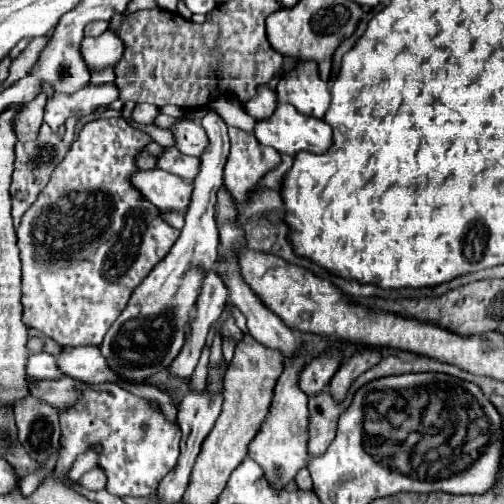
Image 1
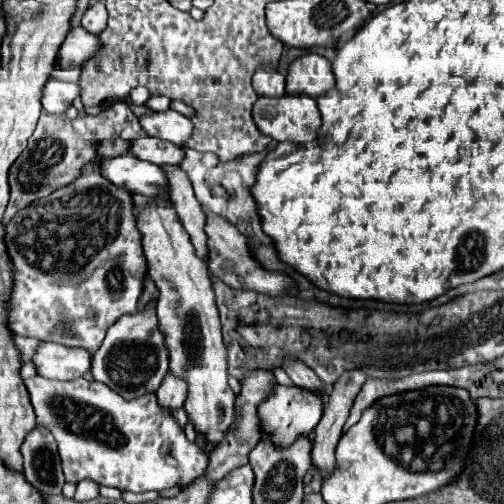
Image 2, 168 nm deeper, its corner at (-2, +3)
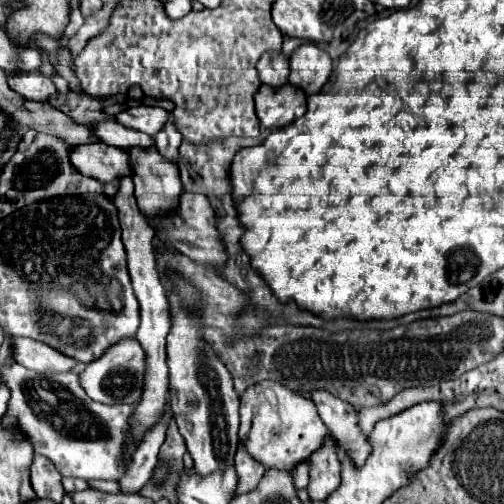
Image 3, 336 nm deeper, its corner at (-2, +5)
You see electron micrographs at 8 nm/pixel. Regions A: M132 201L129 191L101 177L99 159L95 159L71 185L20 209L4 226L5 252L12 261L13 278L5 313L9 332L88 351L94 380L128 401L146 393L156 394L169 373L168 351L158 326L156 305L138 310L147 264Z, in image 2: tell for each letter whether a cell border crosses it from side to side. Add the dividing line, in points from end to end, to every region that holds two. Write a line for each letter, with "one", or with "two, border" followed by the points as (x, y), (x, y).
A: two, border (137, 310), (133, 313), (124, 314), (105, 333), (100, 345), (91, 355)

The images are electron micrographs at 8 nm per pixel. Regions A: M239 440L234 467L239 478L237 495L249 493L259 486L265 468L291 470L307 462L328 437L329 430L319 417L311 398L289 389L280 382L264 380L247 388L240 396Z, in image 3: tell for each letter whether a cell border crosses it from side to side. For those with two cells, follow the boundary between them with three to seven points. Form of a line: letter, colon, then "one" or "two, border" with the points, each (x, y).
A: two, border (240, 445), (252, 456), (264, 468)

